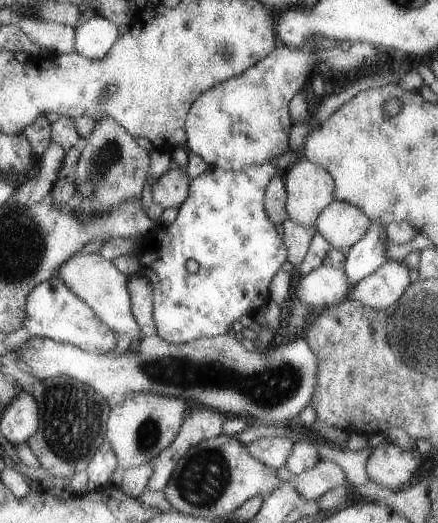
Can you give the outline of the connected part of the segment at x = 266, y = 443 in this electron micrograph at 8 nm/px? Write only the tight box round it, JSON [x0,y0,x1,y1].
[246,436,294,470]

